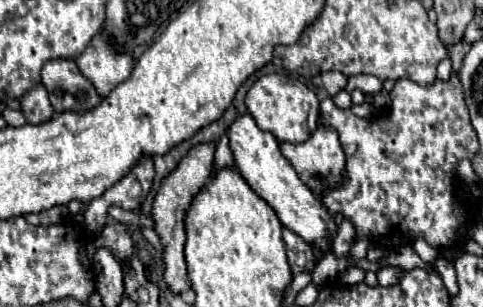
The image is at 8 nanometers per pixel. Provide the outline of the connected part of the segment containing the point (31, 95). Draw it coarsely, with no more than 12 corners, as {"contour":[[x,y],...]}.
{"contour":[[42,84],[22,96],[28,124],[42,124],[54,114]]}

